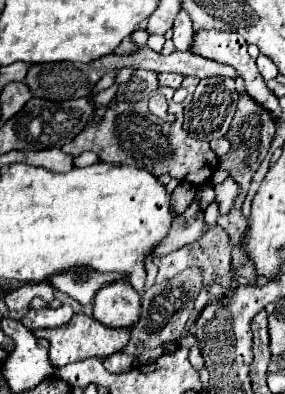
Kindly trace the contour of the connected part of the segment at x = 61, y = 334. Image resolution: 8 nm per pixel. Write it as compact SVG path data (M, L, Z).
M74 315L68 325L54 327L54 329L34 329L34 337L42 337L50 343L50 363L52 367L64 367L74 361L82 361L88 357L108 357L112 353L118 353L126 347L130 339L130 329L110 329L100 325L94 317L86 315Z

